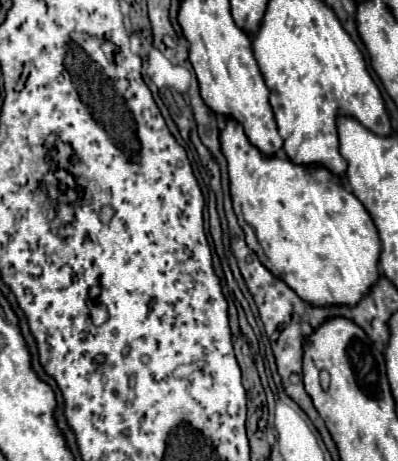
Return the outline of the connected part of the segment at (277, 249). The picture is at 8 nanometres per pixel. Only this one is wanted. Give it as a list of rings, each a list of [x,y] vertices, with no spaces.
[[[227,117],[225,129],[219,135],[221,151],[229,163],[231,197],[235,215],[245,231],[249,247],[257,253],[261,263],[273,275],[285,279],[301,299],[313,305],[353,305],[365,287],[377,279],[379,263],[379,237],[377,229],[365,211],[363,203],[343,187],[341,179],[321,165],[297,165],[289,157],[265,157],[255,145],[249,143],[243,125]]]

